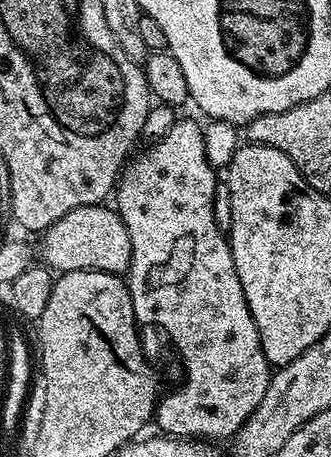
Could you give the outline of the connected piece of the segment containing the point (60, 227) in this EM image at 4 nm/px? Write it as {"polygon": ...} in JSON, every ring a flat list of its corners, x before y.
{"polygon":[[109,204,71,208,67,216,59,216,43,232,41,254,44,265,54,272,66,274,76,270,94,270,125,276,131,264,131,236,127,236,127,224]]}

